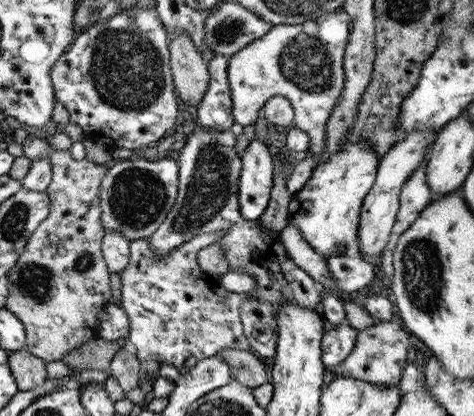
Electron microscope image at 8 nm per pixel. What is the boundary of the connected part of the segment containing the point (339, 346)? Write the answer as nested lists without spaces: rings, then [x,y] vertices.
[[[342,324],[328,331],[323,341],[323,364],[329,369],[338,366],[340,362],[352,353],[356,345],[358,330],[350,325]]]

